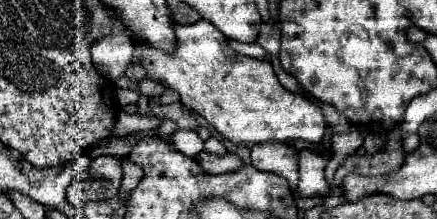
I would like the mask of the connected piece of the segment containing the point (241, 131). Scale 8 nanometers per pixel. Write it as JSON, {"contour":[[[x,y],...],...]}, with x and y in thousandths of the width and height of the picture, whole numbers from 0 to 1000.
{"contour":[[[467,91],[435,119],[398,110],[398,146],[407,192],[394,247],[352,228],[330,192],[311,192],[311,219],[325,237],[325,301],[339,320],[339,356],[407,420],[416,475],[458,521],[517,639],[531,658],[664,639],[737,658],[751,557],[732,484],[691,447],[691,429],[645,402],[618,283],[540,247],[508,146]]]}

